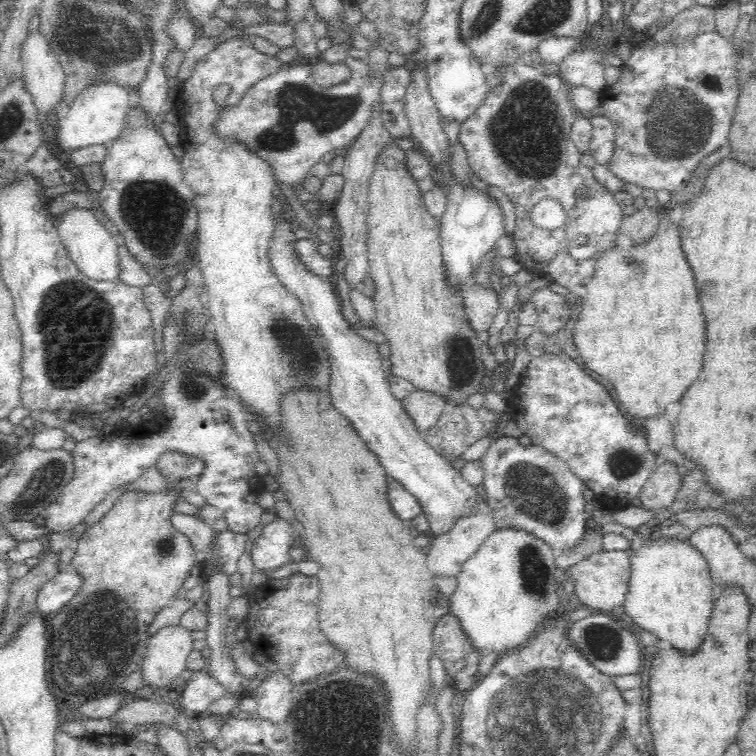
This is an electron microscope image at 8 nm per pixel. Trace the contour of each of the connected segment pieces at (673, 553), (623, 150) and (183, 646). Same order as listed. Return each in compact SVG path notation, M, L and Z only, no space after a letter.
M664 535L645 540L630 554L629 590L620 610L640 628L653 633L660 641L667 641L671 647L696 651L704 641L716 595L712 591L715 584L707 558L687 540Z
M715 29L714 32L702 32L702 34L698 34L696 38L692 38L692 40L671 40L670 42L654 42L652 38L648 38L644 44L640 44L640 46L634 46L632 48L632 54L630 54L630 58L628 60L624 61L623 64L619 67L621 74L620 78L616 80L616 82L613 82L611 85L608 85L608 88L606 88L606 100L602 100L602 104L600 104L600 115L606 116L608 120L614 125L615 128L615 149L613 157L610 160L610 163L608 165L608 169L612 171L612 173L620 180L624 181L626 183L632 183L634 185L637 185L641 188L651 188L654 191L658 191L661 189L665 189L669 191L671 194L675 194L675 192L678 192L681 189L684 189L687 187L688 183L691 180L691 175L693 174L693 171L698 167L698 165L711 153L717 151L722 146L725 146L728 142L727 138L729 137L729 128L731 126L731 120L732 116L735 114L735 107L739 98L739 91L741 90L740 81L738 79L737 71L739 69L740 60L742 60L742 53L738 52L736 48L734 48L734 44L732 44L733 37L728 40L728 38L722 38L720 34L718 34L717 30Z
M181 624L164 626L147 640L147 652L142 661L146 685L176 692L179 675L186 669L188 656L194 650L192 630Z

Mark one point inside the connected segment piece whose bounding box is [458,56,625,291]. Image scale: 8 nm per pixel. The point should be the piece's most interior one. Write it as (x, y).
(518, 140)

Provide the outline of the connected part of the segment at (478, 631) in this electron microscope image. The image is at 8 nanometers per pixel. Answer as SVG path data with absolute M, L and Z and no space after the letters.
M506 527L493 531L492 534L484 540L484 543L481 544L478 550L476 550L476 553L473 556L470 556L468 560L464 561L460 573L457 575L457 590L451 594L450 612L454 613L459 618L460 624L463 626L467 635L472 639L472 643L476 644L476 649L480 649L480 651L484 652L493 650L496 654L500 652L498 655L502 656L502 654L514 651L515 649L526 647L530 640L530 636L532 636L538 628L544 626L551 616L557 614L564 608L557 591L559 588L559 571L556 567L555 556L556 552L554 552L544 540L536 537L534 534L528 533L528 531L524 529Z

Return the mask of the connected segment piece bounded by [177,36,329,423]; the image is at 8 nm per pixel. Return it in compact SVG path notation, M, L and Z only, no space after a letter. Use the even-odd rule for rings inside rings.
M233 37L220 44L216 45L212 49L210 54L206 54L200 60L196 62L194 70L192 70L192 76L188 78L185 82L179 85L179 91L177 99L180 102L184 102L184 112L178 112L178 122L182 122L184 126L180 127L180 145L184 150L184 156L182 162L180 162L180 169L183 173L184 182L192 189L194 206L196 211L198 211L198 222L196 226L196 235L198 236L197 244L197 258L201 264L201 271L204 279L203 290L207 292L209 296L210 304L210 316L212 324L215 328L215 339L220 345L222 361L224 363L225 377L227 381L227 386L230 386L237 394L239 398L243 399L243 402L247 402L248 406L255 406L255 410L262 410L263 420L265 422L274 423L278 419L278 408L277 403L280 402L280 394L288 388L288 386L296 386L297 383L306 382L307 386L318 386L323 387L324 390L329 388L329 364L328 364L328 353L324 351L324 347L320 342L320 337L318 333L314 331L312 325L308 324L307 319L304 317L303 311L301 310L300 301L297 300L293 294L290 294L284 285L280 284L278 277L272 272L272 267L268 264L268 246L270 243L270 238L272 238L272 213L270 213L270 204L272 202L272 191L276 187L276 175L274 175L274 169L272 169L272 164L268 163L266 158L262 158L259 154L255 153L255 150L251 150L250 146L247 146L243 139L235 138L234 134L219 134L219 130L215 130L215 126L219 124L219 120L222 118L224 113L228 113L228 110L240 106L240 101L243 101L247 97L248 90L252 90L252 85L258 84L258 81L262 81L266 78L274 76L274 74L280 74L280 70L287 68L286 64L278 60L276 57L268 56L258 52L246 38ZM228 84L230 86L230 94L224 102L225 109L222 110L218 104L214 101L213 92L214 88L219 85Z

